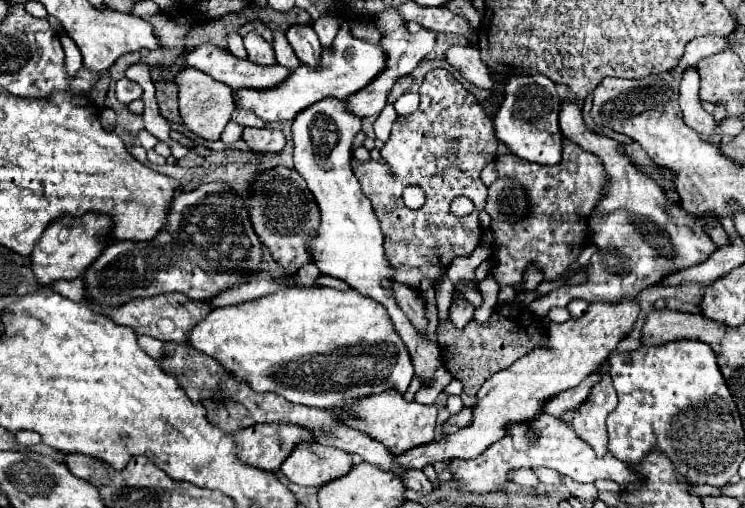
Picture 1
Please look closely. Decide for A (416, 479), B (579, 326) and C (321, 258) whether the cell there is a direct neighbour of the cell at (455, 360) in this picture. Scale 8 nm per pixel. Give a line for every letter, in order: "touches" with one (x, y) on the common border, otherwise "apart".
A: apart
B: touches (516, 360)
C: touches (440, 353)

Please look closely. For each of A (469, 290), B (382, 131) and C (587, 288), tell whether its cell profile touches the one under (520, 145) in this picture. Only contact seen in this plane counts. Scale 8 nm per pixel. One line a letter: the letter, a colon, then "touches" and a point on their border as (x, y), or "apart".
A: apart
B: apart
C: touches (558, 120)

